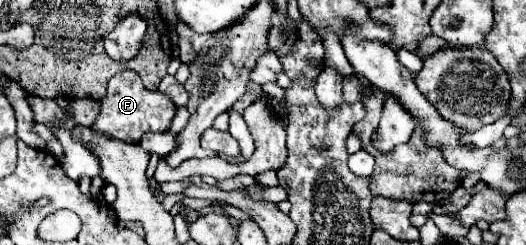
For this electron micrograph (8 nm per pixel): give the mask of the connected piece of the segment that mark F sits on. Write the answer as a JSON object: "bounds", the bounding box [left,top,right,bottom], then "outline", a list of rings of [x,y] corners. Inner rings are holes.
{"bounds":[90,70,176,144],"outline":[[[132,70],[116,74],[108,82],[106,96],[102,98],[102,110],[90,126],[108,138],[116,138],[128,144],[138,144],[146,132],[166,132],[176,114],[176,106],[162,92],[152,92],[144,88],[140,76]]]}

